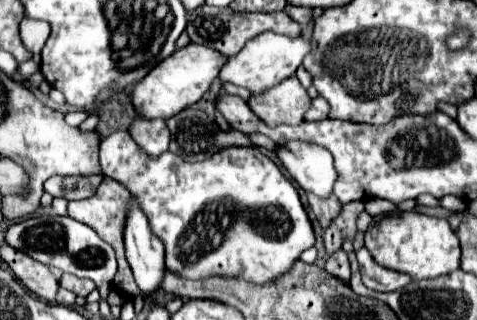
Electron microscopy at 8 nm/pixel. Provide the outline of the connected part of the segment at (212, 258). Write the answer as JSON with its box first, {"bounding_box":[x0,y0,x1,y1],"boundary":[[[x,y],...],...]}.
{"bounding_box":[99,131,315,283],"boundary":[[[115,131],[101,141],[99,157],[105,177],[123,183],[129,191],[139,195],[139,205],[147,211],[155,235],[165,245],[167,267],[187,279],[227,275],[267,283],[283,275],[283,271],[289,271],[291,263],[295,263],[305,249],[315,245],[313,227],[299,201],[297,189],[281,169],[255,147],[229,147],[203,163],[181,161],[179,155],[171,151],[159,159],[147,159],[127,131]]]}

